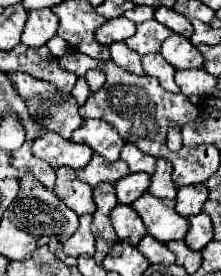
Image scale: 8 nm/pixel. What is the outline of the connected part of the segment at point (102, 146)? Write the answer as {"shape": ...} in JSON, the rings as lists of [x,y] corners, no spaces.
{"shape":[[[84,120],[78,130],[74,130],[72,138],[78,144],[88,144],[96,154],[104,156],[108,162],[118,160],[120,150],[124,146],[124,140],[118,136],[118,132],[102,120]]]}

